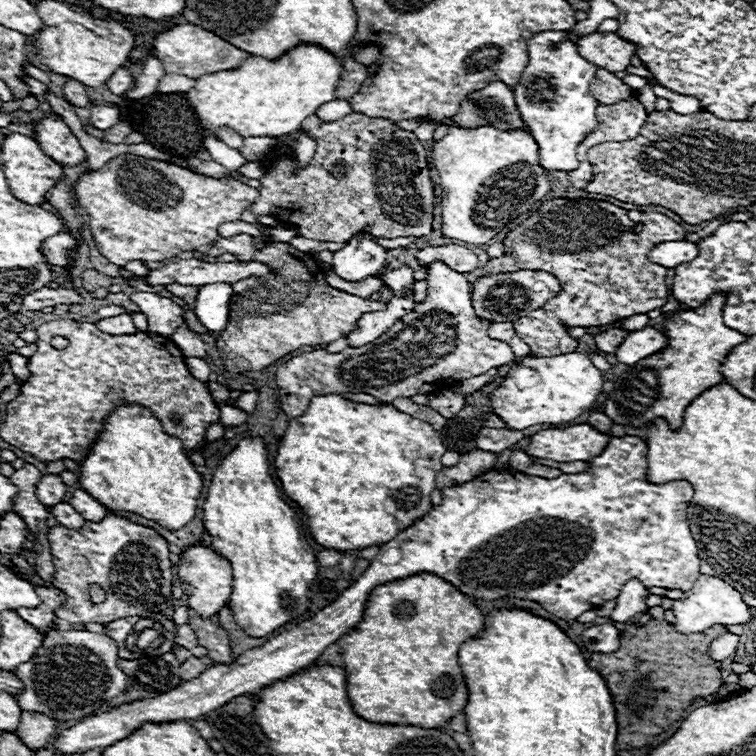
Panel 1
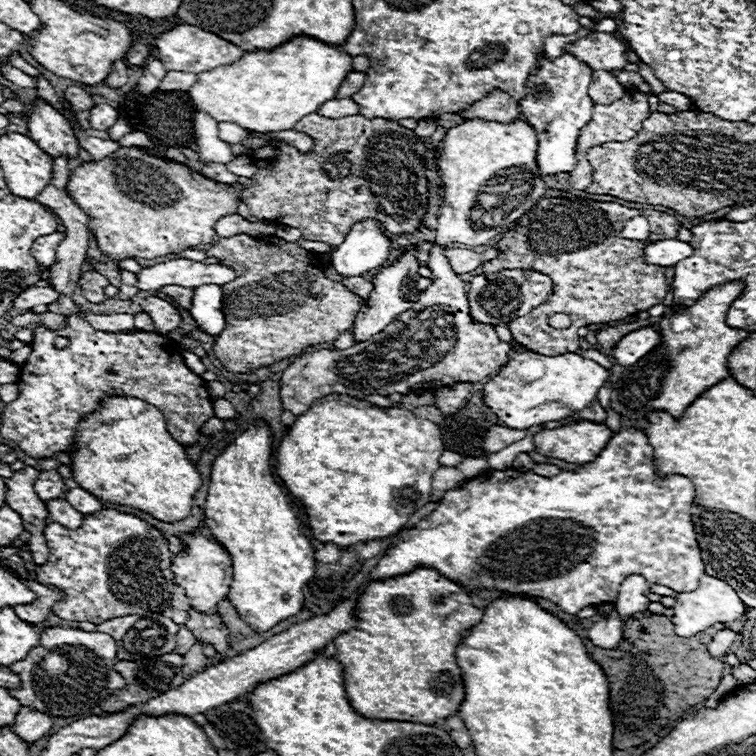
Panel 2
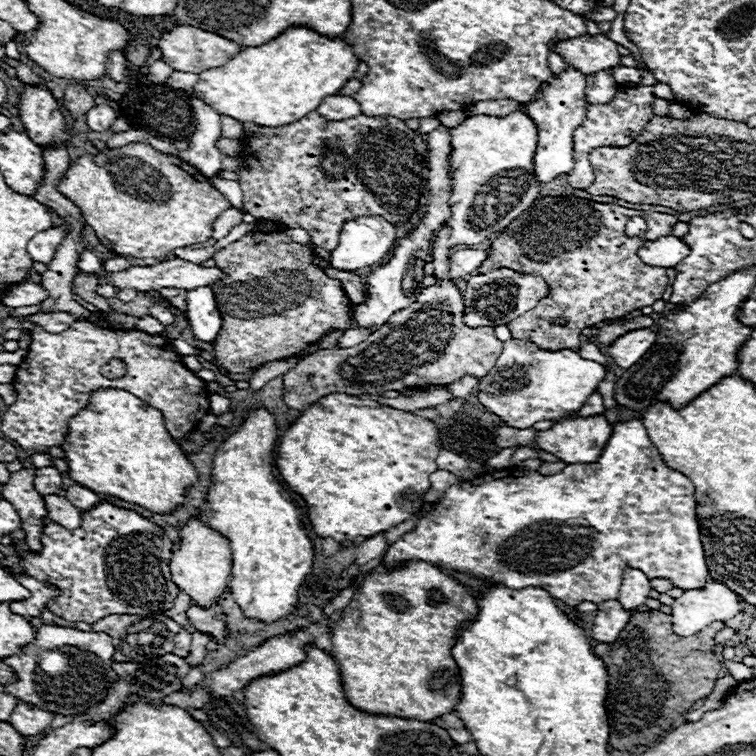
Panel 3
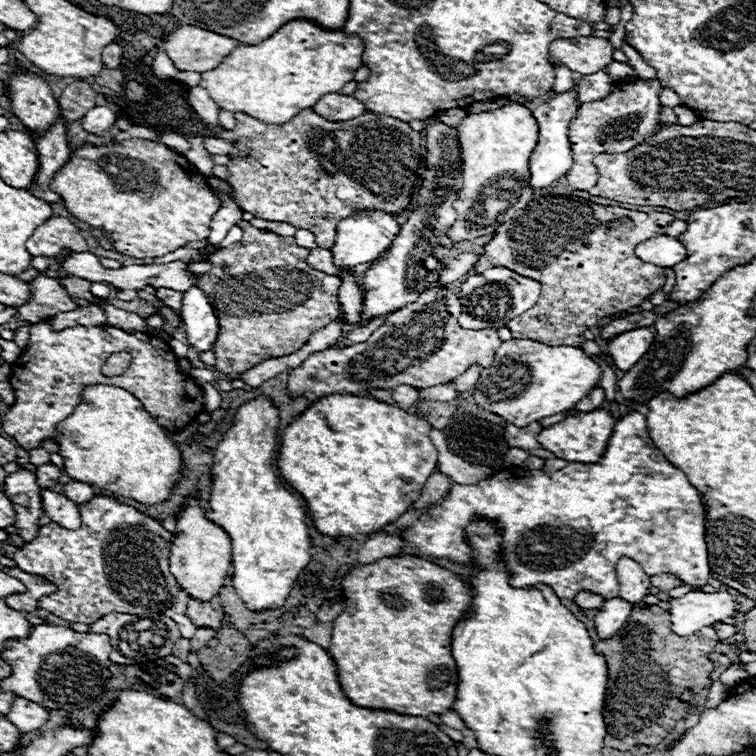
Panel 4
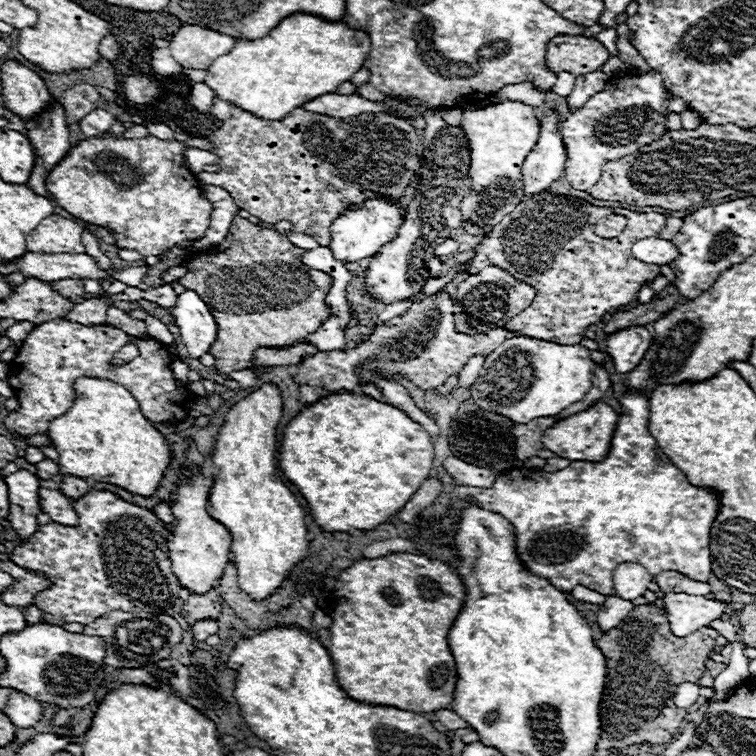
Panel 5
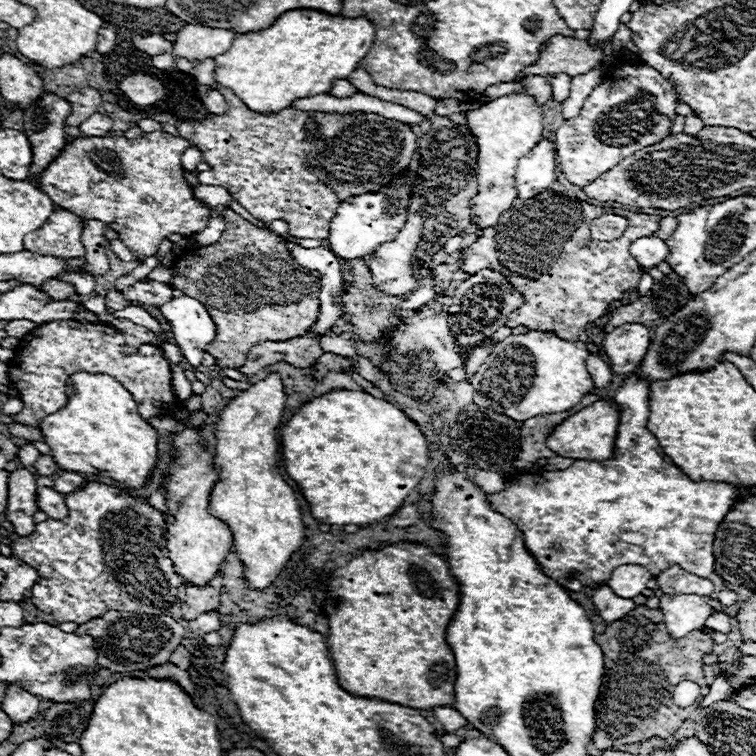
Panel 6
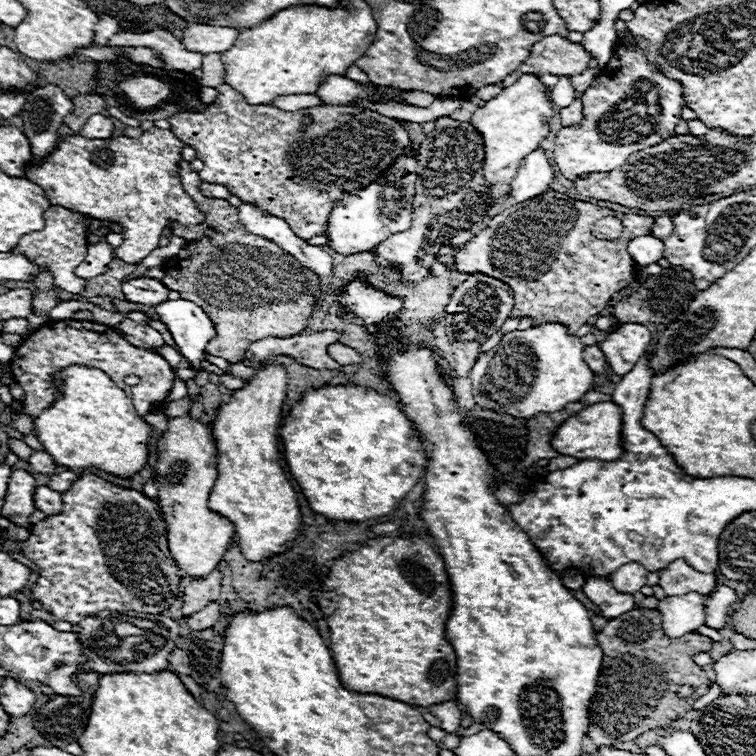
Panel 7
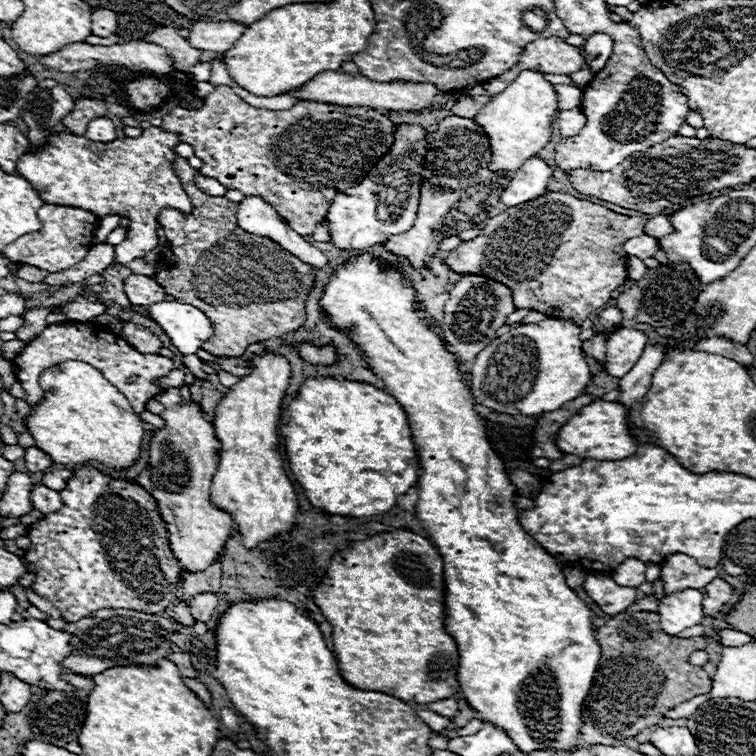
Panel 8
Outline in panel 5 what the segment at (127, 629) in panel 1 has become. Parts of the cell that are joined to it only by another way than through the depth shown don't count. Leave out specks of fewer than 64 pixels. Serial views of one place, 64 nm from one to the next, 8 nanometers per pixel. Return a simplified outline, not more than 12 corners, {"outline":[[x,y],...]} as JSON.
{"outline":[[112,612],[84,626],[84,634],[114,638],[114,628],[136,620],[130,612]]}

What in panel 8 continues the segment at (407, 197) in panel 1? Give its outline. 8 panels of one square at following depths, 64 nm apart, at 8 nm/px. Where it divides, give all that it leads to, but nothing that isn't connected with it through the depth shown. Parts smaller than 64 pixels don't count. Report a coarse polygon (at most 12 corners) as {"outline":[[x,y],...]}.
{"outline":[[216,86],[162,122],[300,236],[394,140],[368,106]]}

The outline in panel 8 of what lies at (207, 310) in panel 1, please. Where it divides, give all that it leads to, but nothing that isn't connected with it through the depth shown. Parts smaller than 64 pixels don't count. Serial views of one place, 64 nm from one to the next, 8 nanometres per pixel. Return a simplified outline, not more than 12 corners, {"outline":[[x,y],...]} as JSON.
{"outline":[[164,300],[148,314],[182,354],[212,336],[208,316]]}

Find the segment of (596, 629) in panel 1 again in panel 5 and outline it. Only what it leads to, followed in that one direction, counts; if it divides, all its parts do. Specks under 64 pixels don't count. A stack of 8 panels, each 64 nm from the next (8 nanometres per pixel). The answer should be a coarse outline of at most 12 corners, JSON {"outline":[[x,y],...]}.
{"outline":[[606,596],[598,606],[598,624],[606,632],[626,618],[632,602]]}

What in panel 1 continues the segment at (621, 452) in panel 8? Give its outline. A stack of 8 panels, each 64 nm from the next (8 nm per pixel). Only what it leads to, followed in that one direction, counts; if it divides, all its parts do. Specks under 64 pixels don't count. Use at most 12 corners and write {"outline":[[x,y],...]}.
{"outline":[[588,424],[540,430],[526,454],[554,462],[586,462],[608,434]]}

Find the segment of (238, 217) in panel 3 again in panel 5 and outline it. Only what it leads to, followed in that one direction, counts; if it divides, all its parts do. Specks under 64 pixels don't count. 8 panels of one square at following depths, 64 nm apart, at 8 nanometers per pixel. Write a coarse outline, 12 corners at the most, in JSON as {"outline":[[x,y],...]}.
{"outline":[[202,186],[212,202],[210,226],[194,240],[196,250],[210,250],[226,238],[238,212],[220,186]]}

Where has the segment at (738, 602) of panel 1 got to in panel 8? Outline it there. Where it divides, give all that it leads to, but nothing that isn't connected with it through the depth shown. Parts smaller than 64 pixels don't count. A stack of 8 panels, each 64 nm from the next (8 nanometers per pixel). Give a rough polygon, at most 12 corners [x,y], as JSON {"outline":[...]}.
{"outline":[[696,588],[666,594],[660,628],[674,636],[700,624],[704,594]]}

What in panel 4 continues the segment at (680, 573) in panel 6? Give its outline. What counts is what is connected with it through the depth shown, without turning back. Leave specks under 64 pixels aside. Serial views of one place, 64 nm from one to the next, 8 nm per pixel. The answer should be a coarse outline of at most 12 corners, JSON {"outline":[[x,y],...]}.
{"outline":[[656,574],[650,578],[652,586],[668,592],[682,586],[682,580],[672,574]]}

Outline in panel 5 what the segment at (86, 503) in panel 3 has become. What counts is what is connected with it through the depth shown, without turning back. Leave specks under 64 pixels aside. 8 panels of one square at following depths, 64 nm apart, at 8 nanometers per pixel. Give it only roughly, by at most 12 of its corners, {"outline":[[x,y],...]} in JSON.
{"outline":[[62,476],[60,492],[68,498],[82,498],[90,490],[84,478]]}

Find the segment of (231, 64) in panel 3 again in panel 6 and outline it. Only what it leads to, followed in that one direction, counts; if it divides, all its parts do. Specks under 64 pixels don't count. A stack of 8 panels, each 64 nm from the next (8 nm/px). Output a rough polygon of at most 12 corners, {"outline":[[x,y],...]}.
{"outline":[[288,10],[216,56],[256,112],[324,94],[374,42],[366,16]]}

